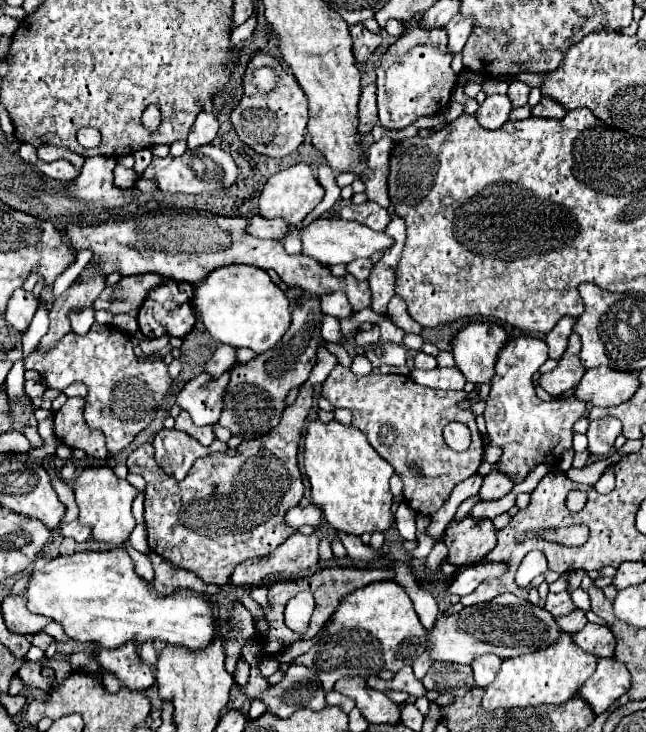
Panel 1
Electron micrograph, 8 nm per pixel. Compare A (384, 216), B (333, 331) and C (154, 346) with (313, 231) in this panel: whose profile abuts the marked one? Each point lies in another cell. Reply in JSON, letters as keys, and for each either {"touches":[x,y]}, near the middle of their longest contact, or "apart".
{"A":{"touches":[357,221]},"B":"apart","C":"apart"}

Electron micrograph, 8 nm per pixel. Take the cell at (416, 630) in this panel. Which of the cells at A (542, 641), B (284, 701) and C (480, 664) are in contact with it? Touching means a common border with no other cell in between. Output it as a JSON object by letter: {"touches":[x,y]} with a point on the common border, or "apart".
{"A":{"touches":[428,640]},"B":{"touches":[314,676]},"C":"apart"}

